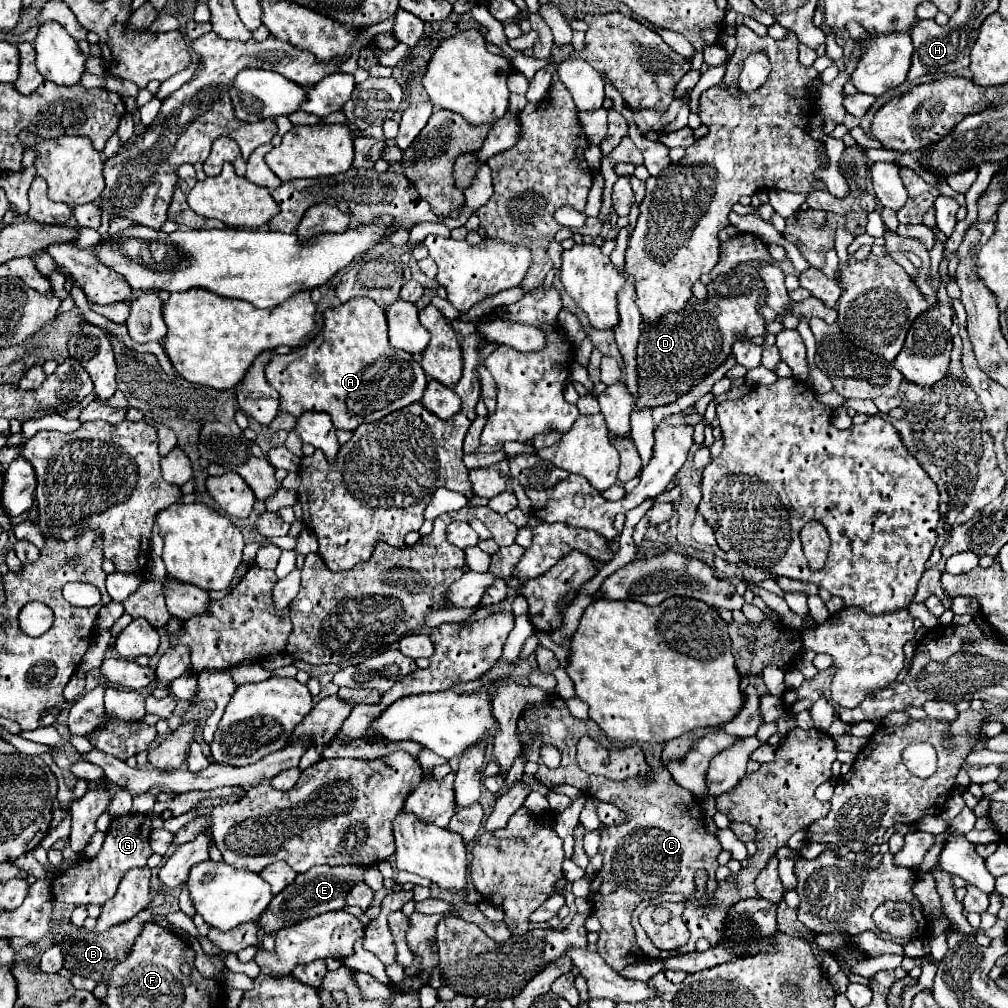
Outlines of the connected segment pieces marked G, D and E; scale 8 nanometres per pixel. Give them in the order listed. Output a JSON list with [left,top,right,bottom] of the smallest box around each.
[[53,813,153,905],[635,263,767,409],[259,865,367,933]]

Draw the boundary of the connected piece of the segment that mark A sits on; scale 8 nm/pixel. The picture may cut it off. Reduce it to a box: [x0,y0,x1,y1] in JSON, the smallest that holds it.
[265,299,427,431]

